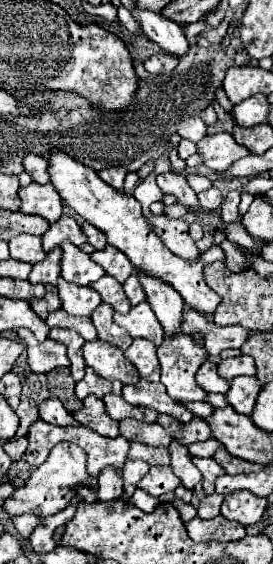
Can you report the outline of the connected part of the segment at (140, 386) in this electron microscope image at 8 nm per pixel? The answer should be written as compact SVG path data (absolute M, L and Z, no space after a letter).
M142 378L140 382L136 382L132 386L124 386L122 388L122 398L126 402L134 404L134 406L146 406L146 408L156 410L160 414L168 414L168 416L184 422L184 424L194 418L182 404L174 402L166 394L166 390L164 390L164 386L160 382L154 384L154 382L148 382L148 380Z

